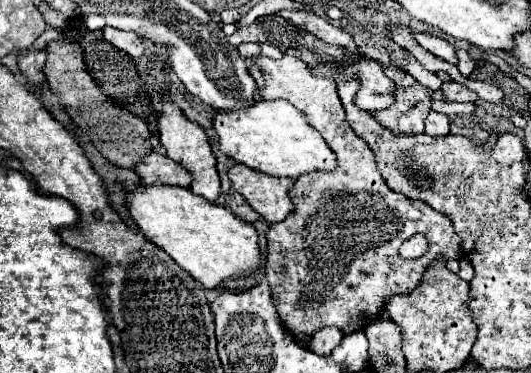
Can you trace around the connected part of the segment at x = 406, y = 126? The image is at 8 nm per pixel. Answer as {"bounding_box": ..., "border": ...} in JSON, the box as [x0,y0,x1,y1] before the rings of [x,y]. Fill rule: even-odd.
{"bounding_box":[371,82,431,134],"border":[[[419,82],[411,88],[395,84],[393,106],[385,110],[371,112],[381,126],[389,128],[393,134],[421,134],[425,130],[425,118],[431,112],[431,90]]]}

